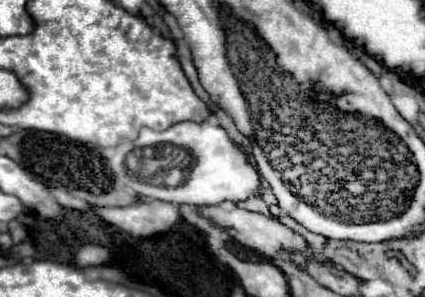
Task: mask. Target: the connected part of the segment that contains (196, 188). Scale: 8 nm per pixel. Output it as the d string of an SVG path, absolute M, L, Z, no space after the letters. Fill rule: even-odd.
M188 121L188 123L178 123L176 127L172 127L168 131L152 131L148 127L142 127L134 141L122 141L116 147L116 157L112 159L110 165L116 171L116 175L124 177L124 183L128 187L132 187L138 195L144 195L144 197L150 197L150 199L160 199L160 201L170 201L170 203L178 203L178 205L204 207L204 205L220 205L222 201L240 203L240 201L246 201L250 197L258 197L258 195L262 197L262 193L264 193L264 187L260 183L260 175L254 169L254 165L248 161L244 149L240 145L236 145L220 125L212 125L212 123L192 123L192 121ZM162 143L172 143L172 145L184 147L194 157L196 165L190 171L184 185L180 185L180 187L160 187L160 185L150 185L150 183L138 181L134 177L124 177L124 157L130 151L134 151L138 147L162 145Z

